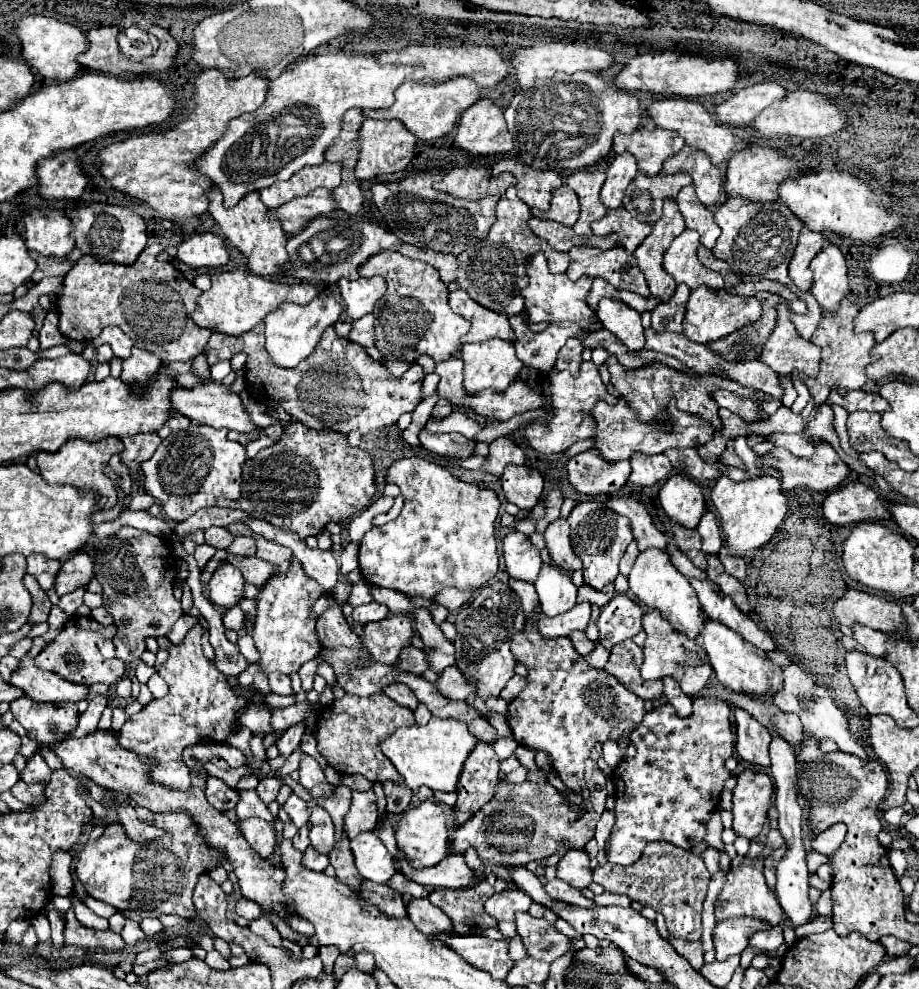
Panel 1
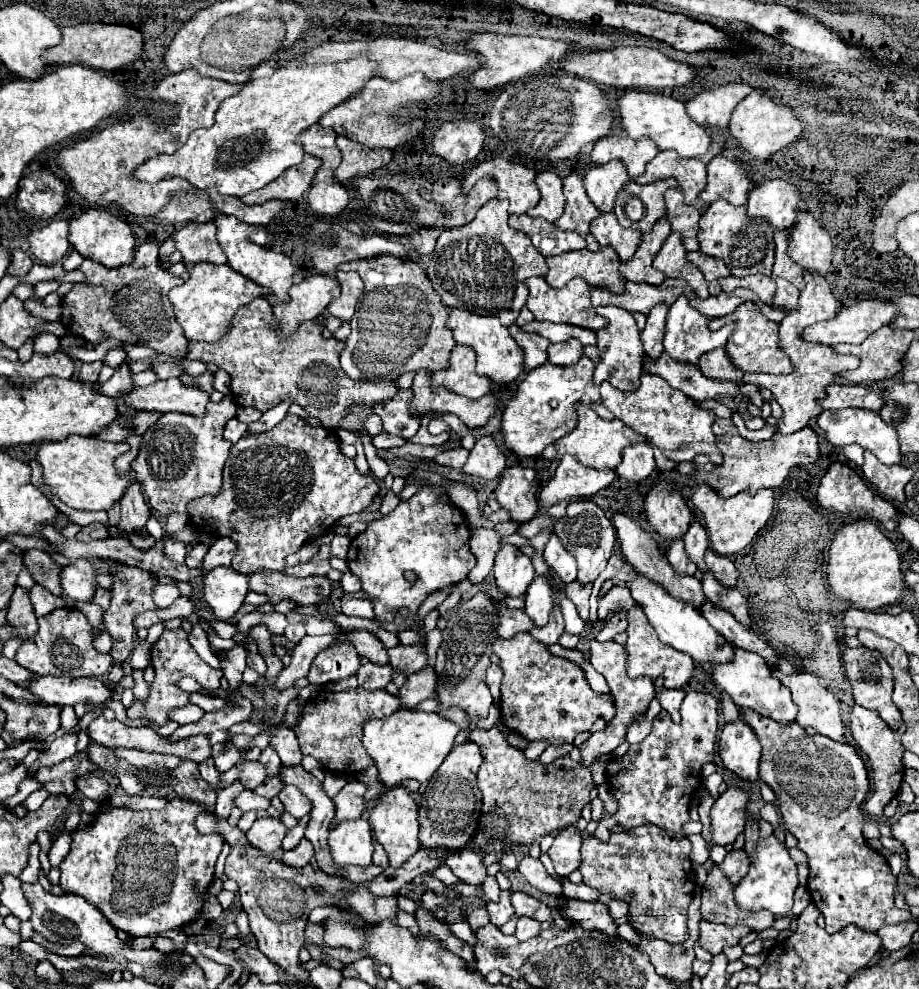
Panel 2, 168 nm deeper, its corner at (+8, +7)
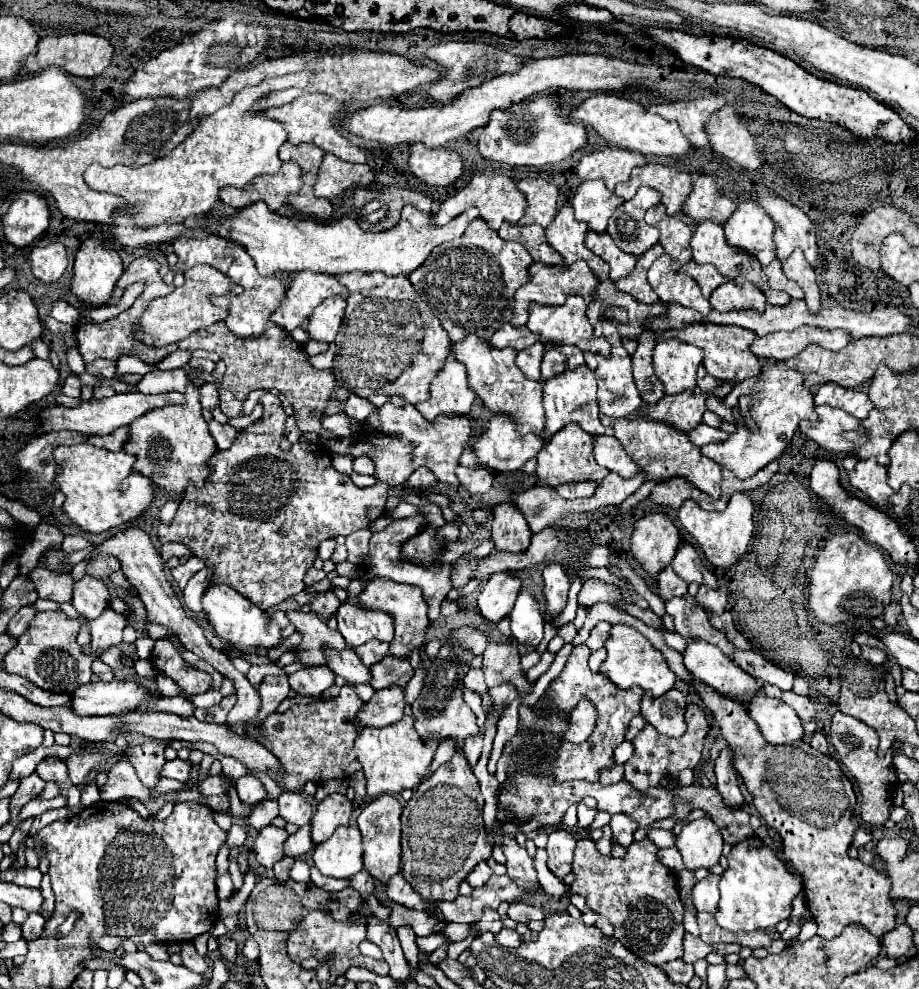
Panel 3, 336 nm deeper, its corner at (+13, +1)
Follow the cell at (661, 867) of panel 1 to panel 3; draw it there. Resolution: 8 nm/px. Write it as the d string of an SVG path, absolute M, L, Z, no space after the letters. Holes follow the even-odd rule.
M582 838L576 844L576 852L574 852L574 864L572 864L572 872L574 872L574 882L570 884L570 892L572 894L580 894L588 900L588 908L602 914L604 918L610 920L610 924L614 926L614 936L628 946L628 950L632 950L638 958L642 958L644 962L650 962L654 966L666 964L670 960L676 960L682 956L682 936L684 936L684 928L682 928L682 902L680 902L680 892L678 892L678 880L674 876L674 872L664 866L658 860L658 846L644 838L638 842L632 842L626 848L626 856L624 858L614 858L614 856L604 856L598 848L596 842L590 838Z

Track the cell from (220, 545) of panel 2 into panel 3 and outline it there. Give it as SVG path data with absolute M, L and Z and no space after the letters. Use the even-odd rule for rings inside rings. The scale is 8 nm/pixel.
M202 568L198 574L194 574L194 578L190 578L188 586L184 588L184 596L182 602L184 606L188 606L194 612L200 612L200 596L204 594L204 590L210 586L210 578L214 574L214 568Z

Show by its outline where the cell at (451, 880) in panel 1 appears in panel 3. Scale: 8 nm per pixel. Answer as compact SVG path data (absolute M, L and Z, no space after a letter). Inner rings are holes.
M482 860L476 864L476 868L466 876L466 882L472 886L472 888L480 888L486 884L486 880L492 876L492 868L488 868L488 864Z

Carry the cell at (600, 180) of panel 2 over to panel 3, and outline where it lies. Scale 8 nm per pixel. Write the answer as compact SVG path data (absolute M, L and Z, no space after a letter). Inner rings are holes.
M586 180L578 186L572 206L576 220L584 220L596 232L604 232L608 218L622 202L620 196L606 188L604 180Z

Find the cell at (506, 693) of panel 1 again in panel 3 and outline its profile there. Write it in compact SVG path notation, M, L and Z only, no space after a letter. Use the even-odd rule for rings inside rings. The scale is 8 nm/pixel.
M470 668L470 670L468 670L468 674L464 676L464 686L470 688L470 690L474 690L474 692L480 694L480 696L488 692L488 686L486 686L486 682L484 682L484 674L482 674L480 668Z

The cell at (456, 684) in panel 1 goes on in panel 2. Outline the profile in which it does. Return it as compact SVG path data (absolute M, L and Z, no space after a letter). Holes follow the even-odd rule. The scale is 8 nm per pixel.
M425 666L421 672L409 674L407 682L399 688L399 694L397 694L401 710L413 710L419 702L433 698L435 686L437 686L437 678L433 668Z

